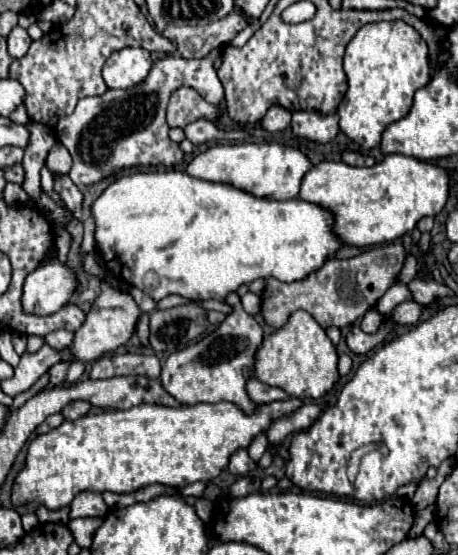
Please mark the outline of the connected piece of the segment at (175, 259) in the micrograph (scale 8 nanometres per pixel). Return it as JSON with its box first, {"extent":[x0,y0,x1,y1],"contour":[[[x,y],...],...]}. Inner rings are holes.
{"extent":[92,172,344,300],"contour":[[[150,172],[150,174],[130,174],[124,176],[116,182],[112,182],[102,196],[92,204],[92,214],[96,218],[96,246],[102,252],[104,264],[106,268],[116,276],[116,278],[124,278],[128,284],[140,288],[144,294],[152,296],[154,300],[162,300],[168,294],[180,294],[184,298],[190,300],[224,300],[228,292],[238,290],[238,286],[242,284],[250,284],[256,278],[276,278],[282,282],[298,282],[304,280],[308,274],[320,270],[324,266],[324,262],[330,256],[336,256],[336,252],[344,246],[340,236],[334,232],[334,214],[318,204],[306,202],[302,198],[292,198],[292,200],[266,200],[266,198],[258,198],[246,190],[240,190],[232,184],[218,184],[218,182],[206,182],[206,180],[198,180],[192,178],[186,172]]]}

